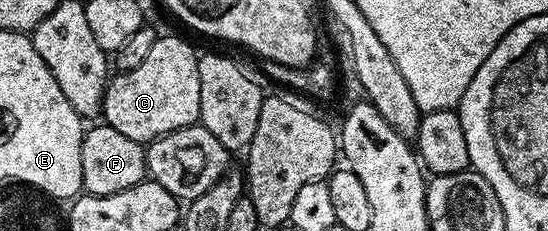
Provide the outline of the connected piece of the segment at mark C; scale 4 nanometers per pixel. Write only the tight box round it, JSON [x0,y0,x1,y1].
[103,35,199,145]

